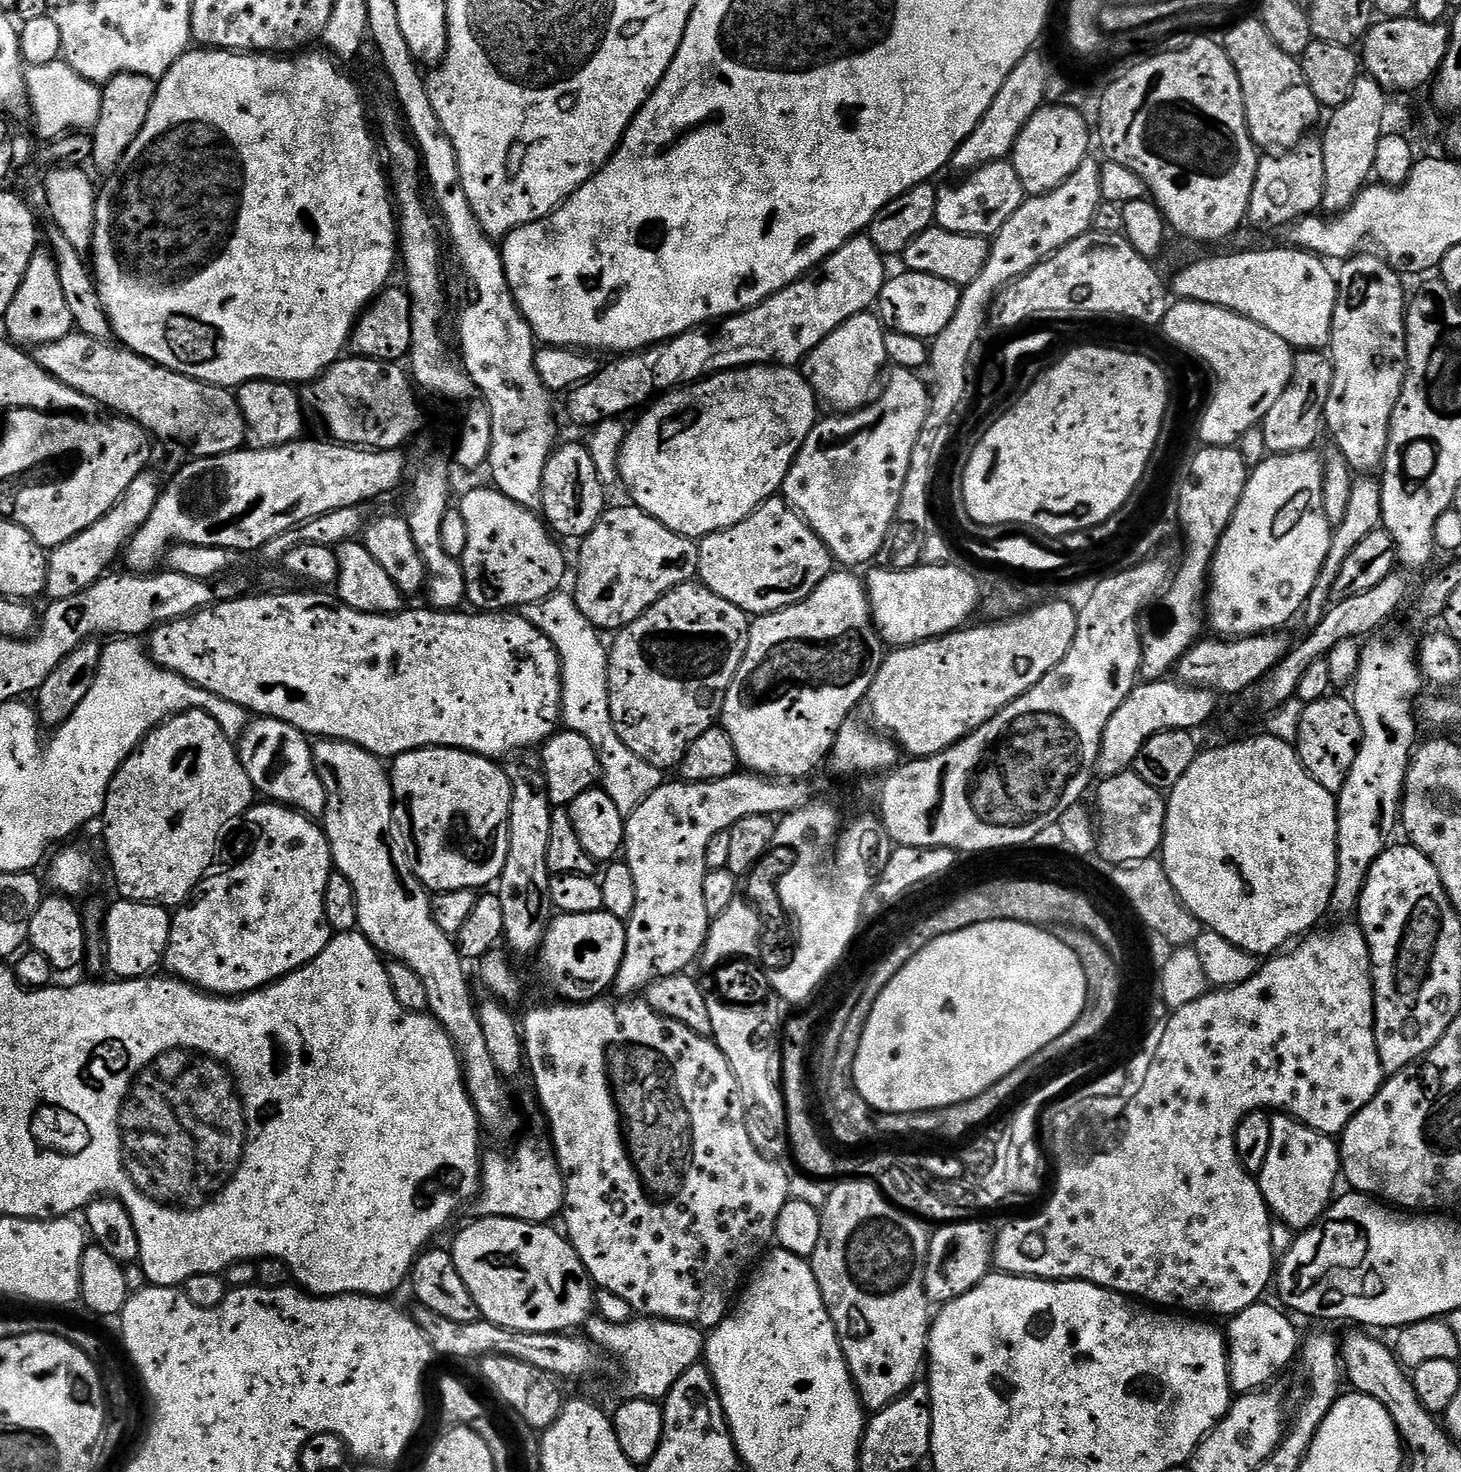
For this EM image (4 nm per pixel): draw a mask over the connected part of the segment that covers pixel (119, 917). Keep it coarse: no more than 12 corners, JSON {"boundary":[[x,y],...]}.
{"boundary":[[115,901],[104,913],[107,971],[138,980],[161,967],[169,909]]}

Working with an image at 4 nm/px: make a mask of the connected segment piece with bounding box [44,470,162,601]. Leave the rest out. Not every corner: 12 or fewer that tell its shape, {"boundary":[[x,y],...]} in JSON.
{"boundary":[[145,470],[94,526],[48,552],[49,601],[111,569],[162,488]]}

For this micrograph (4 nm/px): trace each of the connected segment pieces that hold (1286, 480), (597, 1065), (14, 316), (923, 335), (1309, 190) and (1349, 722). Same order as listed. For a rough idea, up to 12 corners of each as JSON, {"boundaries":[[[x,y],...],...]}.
{"boundaries":[[[1315,451],[1269,455],[1212,556],[1220,638],[1283,629],[1334,528]],[[540,1004],[526,1068],[597,1289],[717,1328],[790,1172],[715,1040]],[[37,247],[2,324],[17,346],[74,331],[56,257]],[[900,270],[880,291],[889,332],[931,342],[954,318],[961,285]],[[1320,140],[1260,156],[1247,223],[1287,229],[1321,211]],[[1351,699],[1303,705],[1294,747],[1339,794],[1362,742]]]}

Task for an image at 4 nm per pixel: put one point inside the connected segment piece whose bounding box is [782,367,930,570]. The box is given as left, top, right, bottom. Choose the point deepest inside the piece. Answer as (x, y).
(845, 483)

